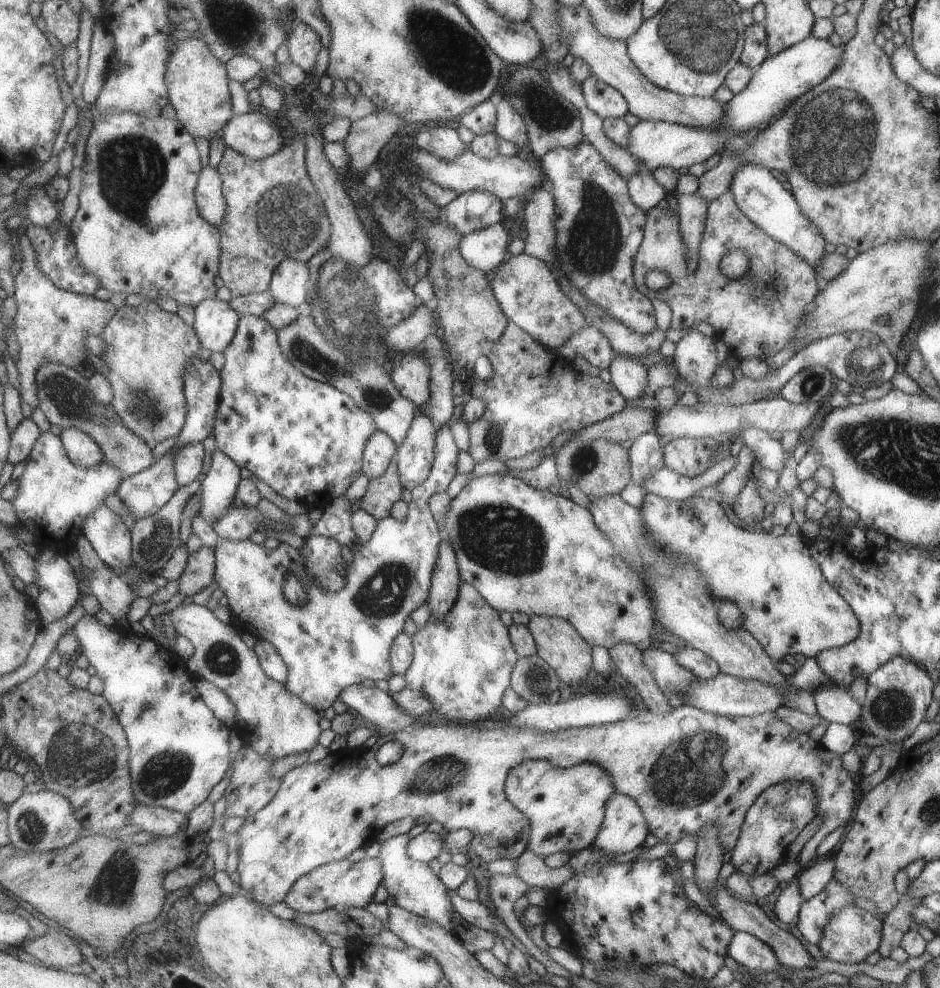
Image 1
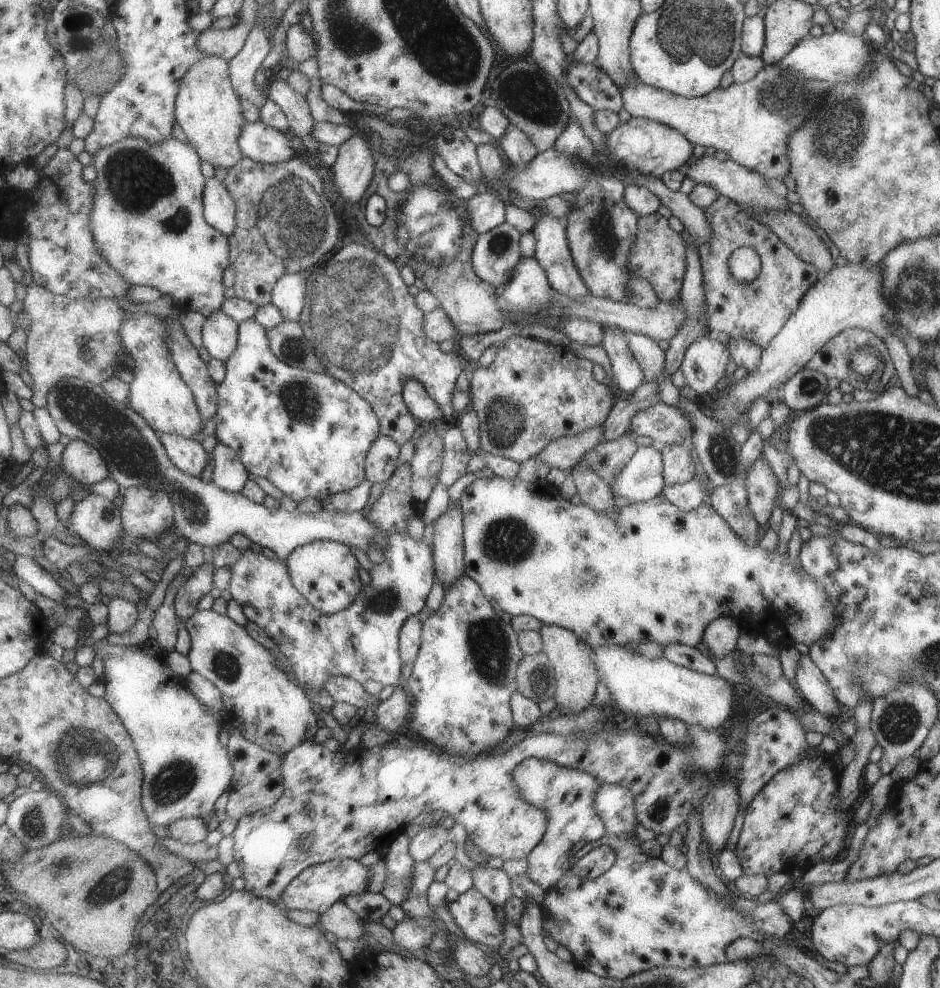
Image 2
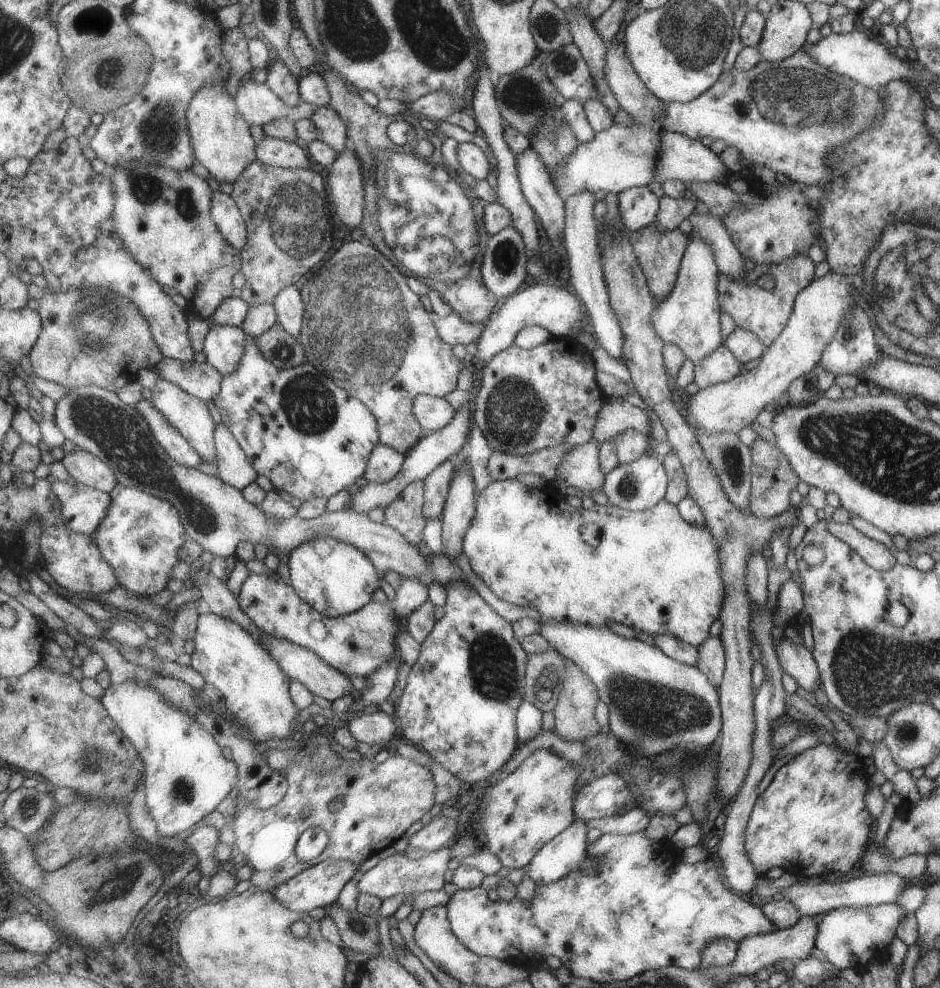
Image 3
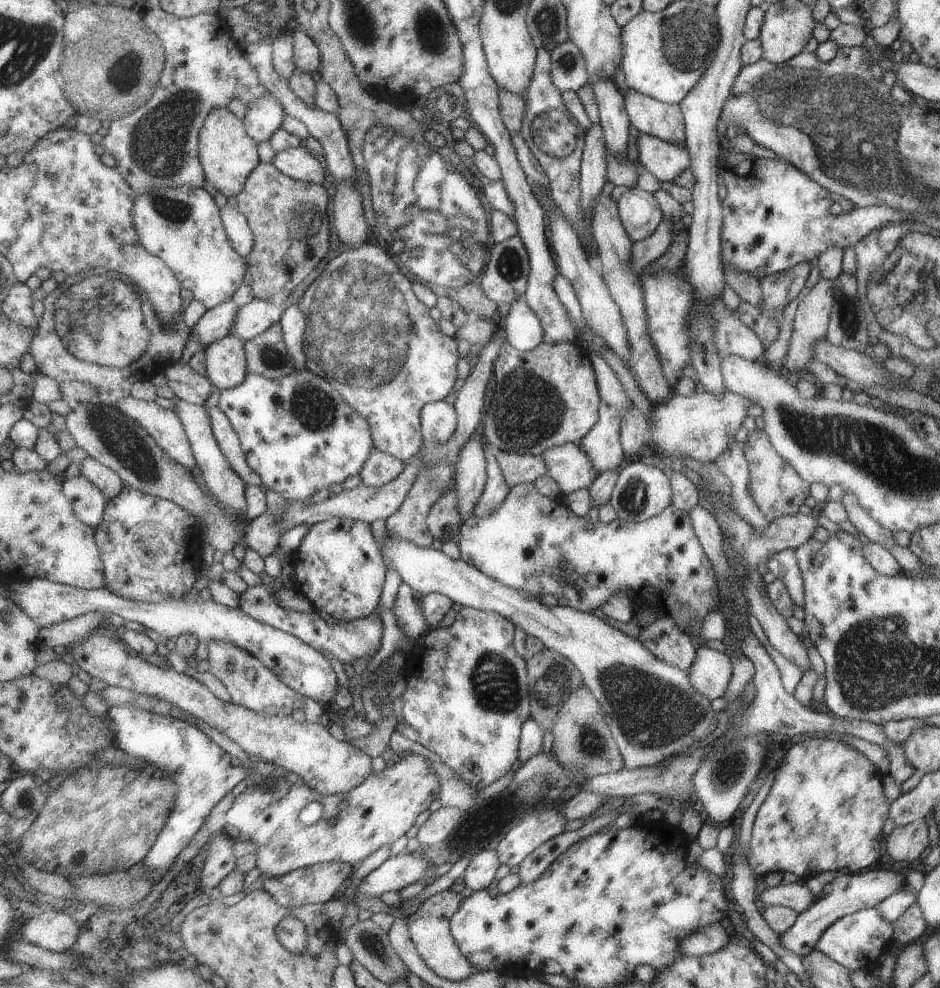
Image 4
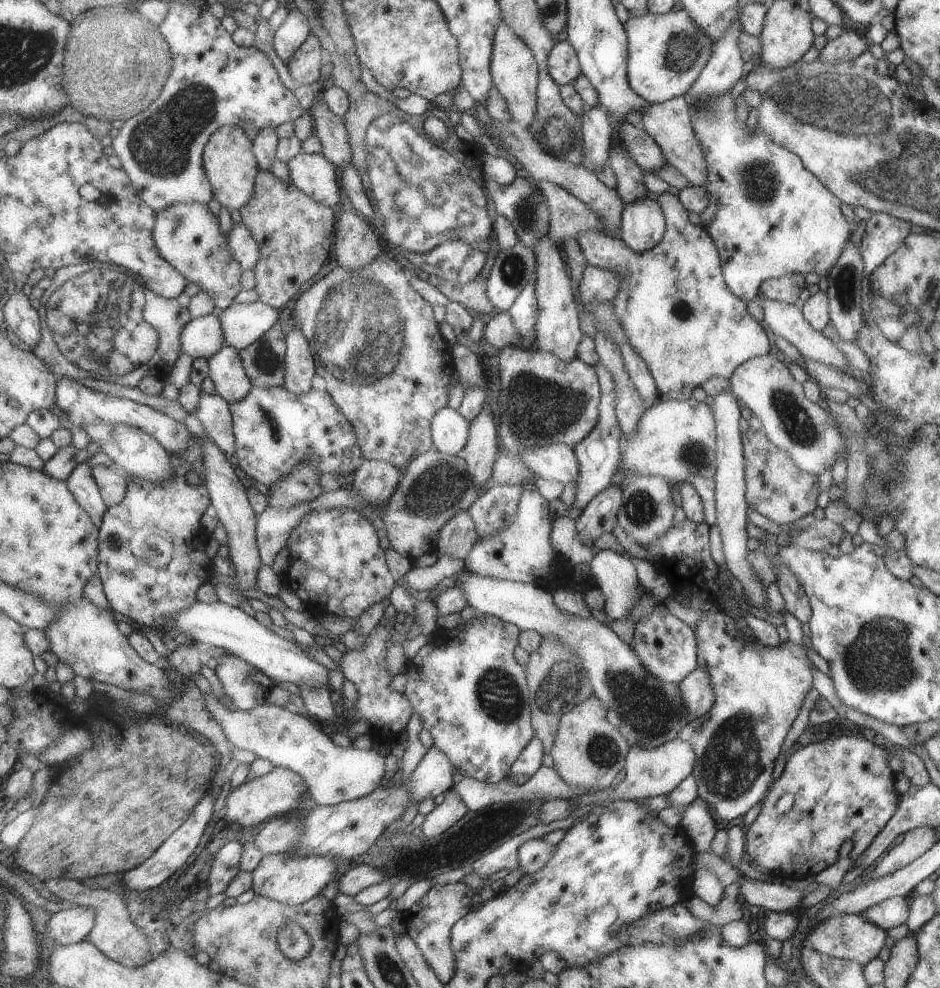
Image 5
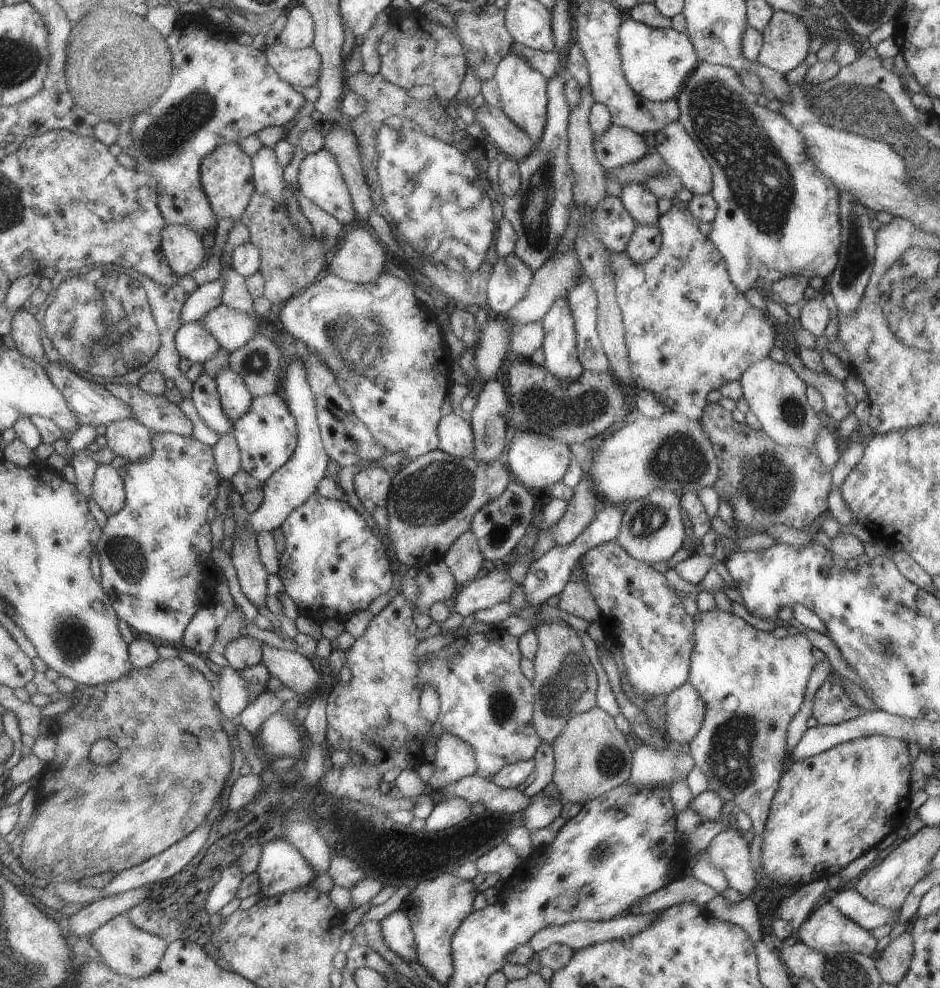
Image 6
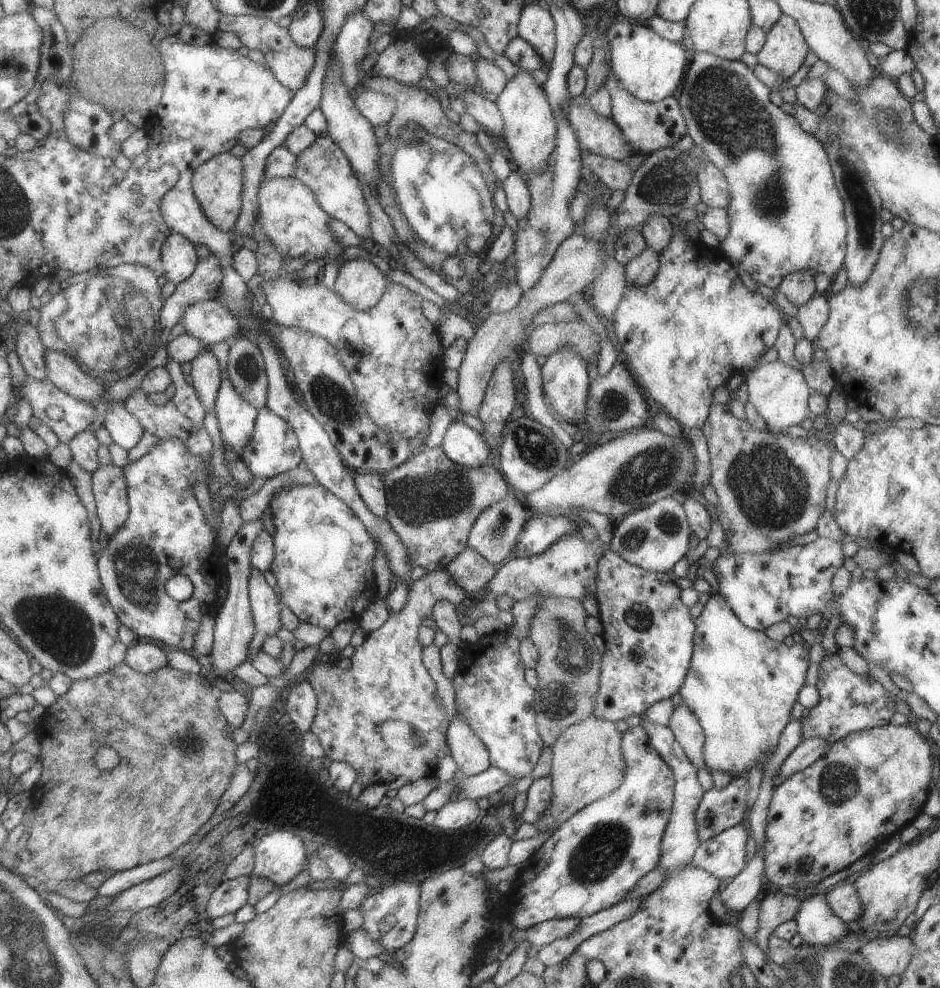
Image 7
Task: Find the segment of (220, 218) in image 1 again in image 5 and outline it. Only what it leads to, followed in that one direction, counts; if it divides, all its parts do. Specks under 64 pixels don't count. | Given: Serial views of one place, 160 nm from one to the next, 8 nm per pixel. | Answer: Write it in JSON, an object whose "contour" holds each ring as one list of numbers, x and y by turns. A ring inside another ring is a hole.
{"contour":[[240,223,233,226,228,239,235,260,241,264,244,271,253,271,259,260,261,250,259,250,258,243,255,242,247,225]]}

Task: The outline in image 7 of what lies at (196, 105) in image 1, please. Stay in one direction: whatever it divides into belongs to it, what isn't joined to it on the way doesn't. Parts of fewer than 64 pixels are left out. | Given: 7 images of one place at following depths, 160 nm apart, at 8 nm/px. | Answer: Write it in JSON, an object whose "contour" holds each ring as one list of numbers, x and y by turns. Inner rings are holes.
{"contour":[[223,153,202,164,193,177,194,191,204,213,217,228,226,233,233,232,242,211,244,168,242,159,232,153]]}

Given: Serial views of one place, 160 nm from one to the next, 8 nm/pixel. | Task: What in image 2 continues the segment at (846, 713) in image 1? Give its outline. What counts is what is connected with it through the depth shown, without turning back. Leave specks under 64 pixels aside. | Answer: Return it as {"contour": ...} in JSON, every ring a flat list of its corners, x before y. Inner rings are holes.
{"contour":[[801,655,797,660,793,685,818,714,829,719,839,716,841,704,835,700,833,690,808,655]]}

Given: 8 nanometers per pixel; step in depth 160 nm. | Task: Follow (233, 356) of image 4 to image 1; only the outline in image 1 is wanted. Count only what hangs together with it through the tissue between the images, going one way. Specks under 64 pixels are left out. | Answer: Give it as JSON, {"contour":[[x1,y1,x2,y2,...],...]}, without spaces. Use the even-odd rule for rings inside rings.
{"contour":[[207,299,196,308,194,329,202,346,212,353,224,353,234,341,241,320,230,301]]}

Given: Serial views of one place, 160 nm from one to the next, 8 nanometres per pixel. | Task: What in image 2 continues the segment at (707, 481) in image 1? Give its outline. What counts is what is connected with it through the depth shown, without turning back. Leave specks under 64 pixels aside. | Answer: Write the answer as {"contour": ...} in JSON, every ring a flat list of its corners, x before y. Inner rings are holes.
{"contour":[[691,478,688,482,675,482,675,484,665,484,663,490,661,490,661,496,667,500,670,504,673,504,675,508,688,512,689,510,695,510,697,506,704,502,707,494,705,488,708,484,697,480,697,478]]}

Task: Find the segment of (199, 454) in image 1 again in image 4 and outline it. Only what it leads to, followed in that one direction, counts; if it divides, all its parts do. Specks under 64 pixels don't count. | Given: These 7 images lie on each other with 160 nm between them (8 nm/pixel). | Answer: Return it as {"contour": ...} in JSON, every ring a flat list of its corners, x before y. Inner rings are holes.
{"contour":[[133,395,122,398,111,406,135,419,156,438,159,446,162,446,171,458,188,469,197,465,194,447,191,446,186,426,179,413,163,408,157,402,138,399]]}

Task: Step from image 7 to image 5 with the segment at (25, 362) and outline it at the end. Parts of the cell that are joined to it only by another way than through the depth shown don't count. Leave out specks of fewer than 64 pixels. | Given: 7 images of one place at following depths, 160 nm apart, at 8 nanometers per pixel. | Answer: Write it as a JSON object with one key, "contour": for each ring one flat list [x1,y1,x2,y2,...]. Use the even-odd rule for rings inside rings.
{"contour":[[21,290,10,298,3,310,5,321,24,344,37,348,41,342,41,318]]}

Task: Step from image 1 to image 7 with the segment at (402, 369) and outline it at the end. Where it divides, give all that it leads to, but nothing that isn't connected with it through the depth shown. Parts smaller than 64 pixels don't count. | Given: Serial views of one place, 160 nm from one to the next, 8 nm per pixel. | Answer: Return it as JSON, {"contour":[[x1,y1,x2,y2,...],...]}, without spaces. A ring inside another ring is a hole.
{"contour":[[457,417,446,428,440,447,446,457,456,465,477,468,491,463,491,449,482,434]]}

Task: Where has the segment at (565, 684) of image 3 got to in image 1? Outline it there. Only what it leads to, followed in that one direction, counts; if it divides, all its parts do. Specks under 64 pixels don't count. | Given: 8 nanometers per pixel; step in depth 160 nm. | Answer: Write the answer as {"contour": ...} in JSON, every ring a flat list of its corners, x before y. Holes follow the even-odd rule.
{"contour":[[530,617,527,624,536,644,536,654,542,658,558,676,558,680,569,686,578,683,585,676,592,675,591,646,579,636,569,622,559,617]]}

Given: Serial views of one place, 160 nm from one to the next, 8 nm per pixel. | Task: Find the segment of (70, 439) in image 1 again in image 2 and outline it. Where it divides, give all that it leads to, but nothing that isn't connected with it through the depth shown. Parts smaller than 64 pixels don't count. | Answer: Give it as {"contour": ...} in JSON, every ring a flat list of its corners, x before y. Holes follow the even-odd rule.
{"contour":[[77,438,66,446,62,468,78,482,89,486,111,478,101,452,89,442]]}

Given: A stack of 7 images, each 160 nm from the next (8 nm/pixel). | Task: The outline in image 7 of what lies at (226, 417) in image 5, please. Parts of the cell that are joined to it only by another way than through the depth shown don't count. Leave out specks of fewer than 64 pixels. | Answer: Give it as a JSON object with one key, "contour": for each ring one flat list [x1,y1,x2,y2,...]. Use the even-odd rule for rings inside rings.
{"contour":[[210,349,201,351,192,362,190,380,197,389,206,411,215,412,218,394,222,385,221,366]]}

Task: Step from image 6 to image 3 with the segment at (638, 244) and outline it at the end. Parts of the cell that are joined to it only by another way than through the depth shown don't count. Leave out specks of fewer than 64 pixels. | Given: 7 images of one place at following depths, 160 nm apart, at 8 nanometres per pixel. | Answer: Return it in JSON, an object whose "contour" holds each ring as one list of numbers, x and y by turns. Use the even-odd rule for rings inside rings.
{"contour":[[631,187,617,194,618,215,627,232,653,224,658,211,658,198,649,187]]}

